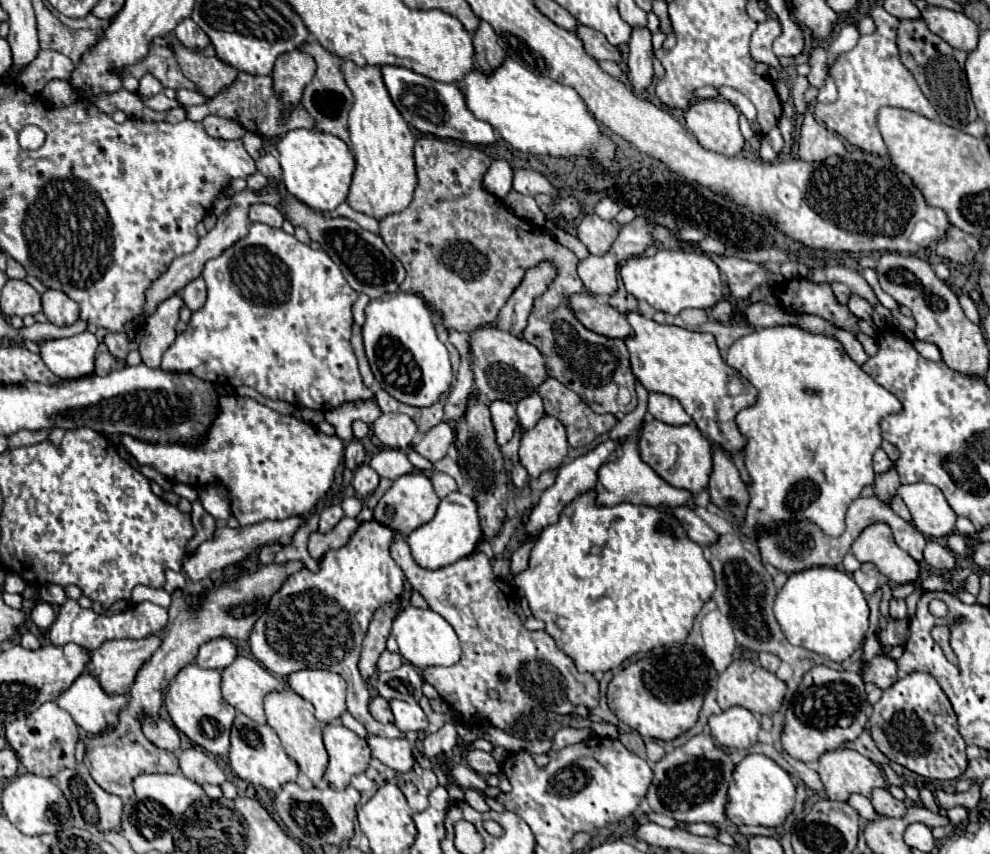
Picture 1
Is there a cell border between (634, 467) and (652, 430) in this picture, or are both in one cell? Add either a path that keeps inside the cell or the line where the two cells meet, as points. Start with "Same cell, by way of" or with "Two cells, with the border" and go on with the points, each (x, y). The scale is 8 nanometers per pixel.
Two cells, with the border (639, 433), (638, 452), (641, 459), (663, 481), (666, 481), (673, 487), (686, 489), (692, 495)

